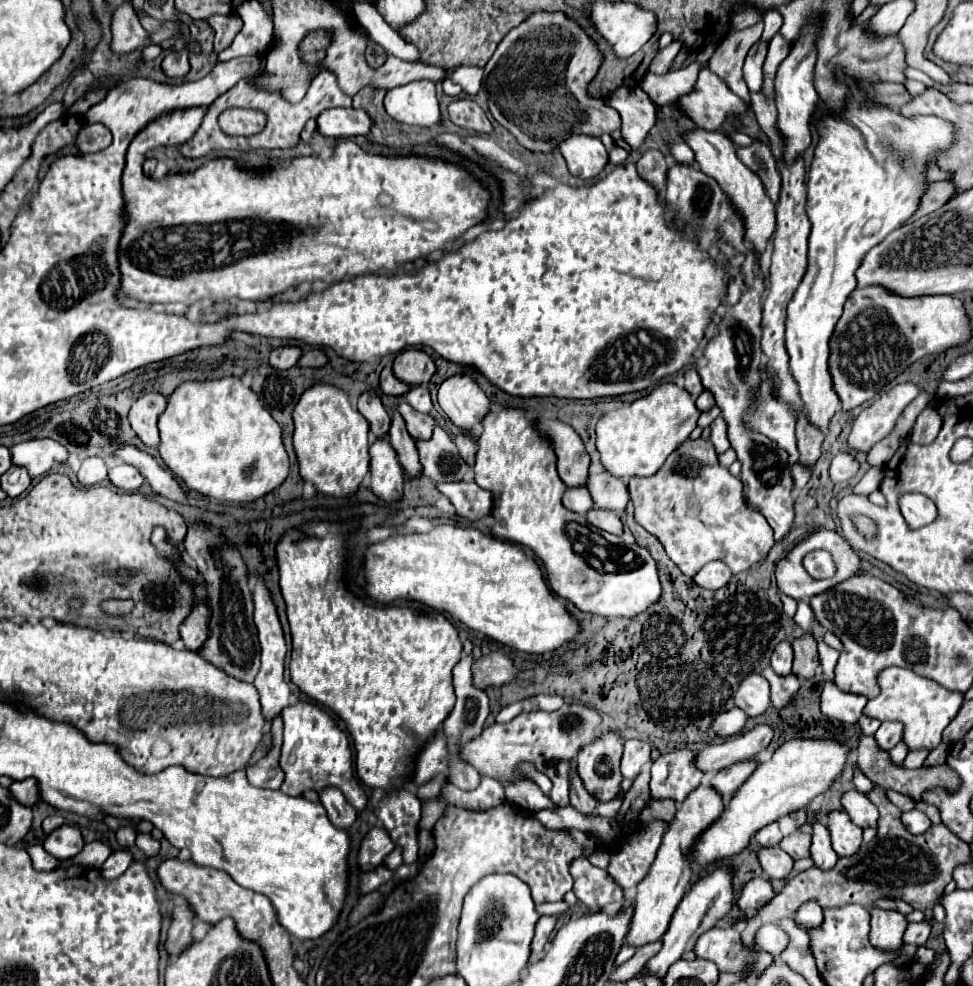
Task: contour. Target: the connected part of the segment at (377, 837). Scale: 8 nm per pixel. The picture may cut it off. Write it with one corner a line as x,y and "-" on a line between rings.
372,827
358,851
358,863
364,871
370,871
384,863
384,857
394,849
394,841
390,839
384,827

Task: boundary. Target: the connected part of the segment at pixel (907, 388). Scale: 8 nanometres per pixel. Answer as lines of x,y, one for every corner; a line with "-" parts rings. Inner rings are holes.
902,383
880,395
868,405
856,419
848,437
848,447
854,451
868,453
874,443
882,441
894,431
896,419
902,415
906,405
916,399
920,387
914,383

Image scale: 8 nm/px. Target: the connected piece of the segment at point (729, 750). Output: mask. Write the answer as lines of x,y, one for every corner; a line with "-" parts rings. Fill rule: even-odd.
756,725
752,731
744,733
742,737
730,737
718,745
706,745
694,757
694,767
700,769
703,775
703,784
710,784
712,777
734,763
756,759
770,743
772,727

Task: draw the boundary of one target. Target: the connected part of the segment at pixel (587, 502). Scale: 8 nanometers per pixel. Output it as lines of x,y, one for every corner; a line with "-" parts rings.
586,487
584,489
566,489
562,503
564,503
566,509
570,509
574,513
582,513
582,515
586,515
594,507
592,495

